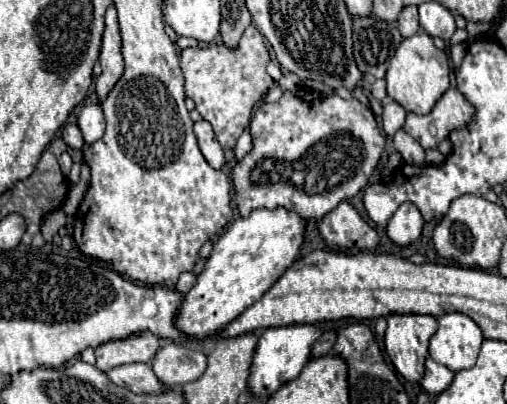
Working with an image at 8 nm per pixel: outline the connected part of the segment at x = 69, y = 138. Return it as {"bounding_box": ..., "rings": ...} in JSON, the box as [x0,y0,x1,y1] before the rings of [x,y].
{"bounding_box":[61,123,85,149],"rings":[[[69,123],[69,125],[61,131],[61,137],[63,137],[63,141],[65,141],[71,149],[83,149],[83,147],[85,147],[81,129],[79,129],[75,123]]]}

